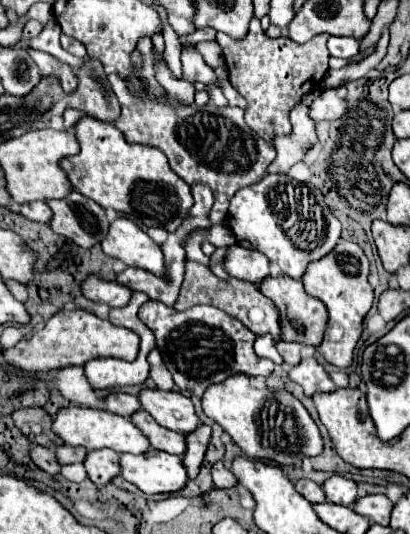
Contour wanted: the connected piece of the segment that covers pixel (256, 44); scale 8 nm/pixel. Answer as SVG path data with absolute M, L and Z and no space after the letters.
M250 21L250 31L244 39L236 41L226 33L216 35L216 43L222 47L224 61L230 73L232 87L246 99L244 119L252 131L256 131L266 143L272 145L272 137L290 135L290 111L300 103L302 95L312 91L328 71L330 53L326 49L328 35L316 35L308 43L296 43L288 37L268 37L262 31L260 21Z

